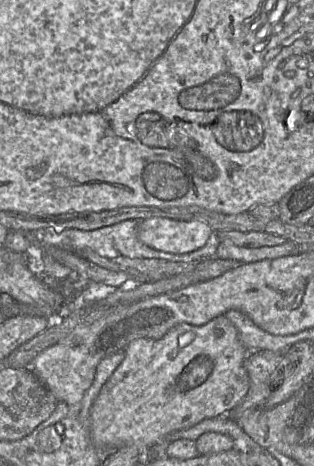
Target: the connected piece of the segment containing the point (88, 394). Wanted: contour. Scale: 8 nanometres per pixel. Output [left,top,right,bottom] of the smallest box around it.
[80,350,126,432]

